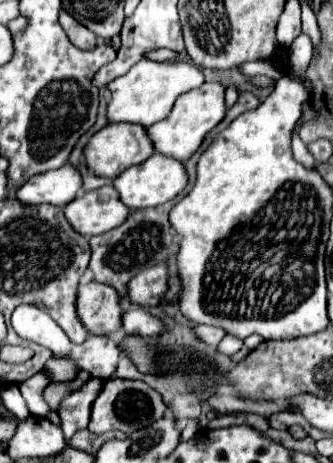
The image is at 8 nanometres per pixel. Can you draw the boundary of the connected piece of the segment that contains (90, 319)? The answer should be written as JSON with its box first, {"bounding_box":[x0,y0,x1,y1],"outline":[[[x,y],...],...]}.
{"bounding_box":[76,284,120,336],"outline":[[[80,284],[76,292],[76,314],[82,326],[94,336],[108,336],[120,330],[120,296],[106,284]]]}

